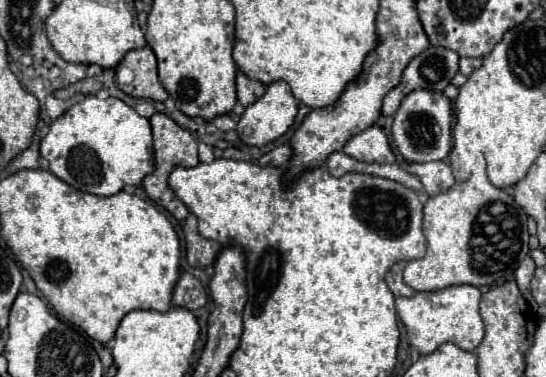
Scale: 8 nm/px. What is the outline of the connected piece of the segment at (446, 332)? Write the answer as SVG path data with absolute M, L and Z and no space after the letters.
M453 285L439 291L415 293L413 297L397 297L397 315L403 321L409 341L419 353L433 353L443 343L455 343L465 351L475 351L483 339L483 321L479 315L481 291L475 285Z

